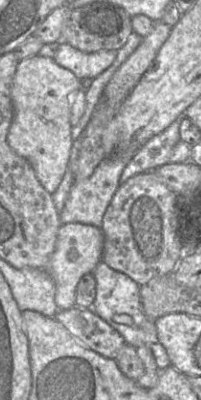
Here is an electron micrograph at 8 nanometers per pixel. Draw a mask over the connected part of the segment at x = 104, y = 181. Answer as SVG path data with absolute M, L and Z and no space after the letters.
M119 152L102 161L94 173L87 179L74 182L66 199L65 206L60 213L61 223L83 223L101 228L104 213L120 186L120 176L135 153Z

